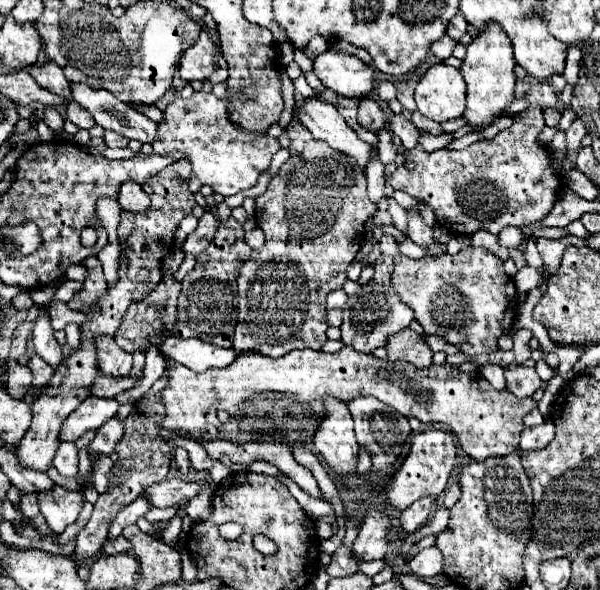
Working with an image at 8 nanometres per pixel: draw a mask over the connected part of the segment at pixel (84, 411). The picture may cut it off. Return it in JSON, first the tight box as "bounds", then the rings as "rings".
{"bounds":[60,398,118,442],"rings":[[[86,398],[62,424],[60,442],[76,442],[84,432],[100,428],[104,422],[114,418],[118,410],[118,402],[114,398]]]}

